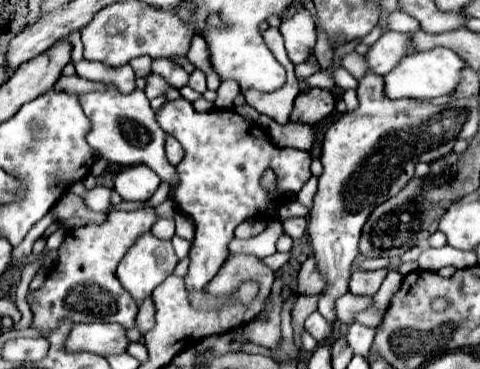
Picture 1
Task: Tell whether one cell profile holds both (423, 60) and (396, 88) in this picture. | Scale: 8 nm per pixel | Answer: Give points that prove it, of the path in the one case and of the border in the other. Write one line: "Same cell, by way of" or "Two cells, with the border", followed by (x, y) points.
Same cell, by way of (411, 76)

